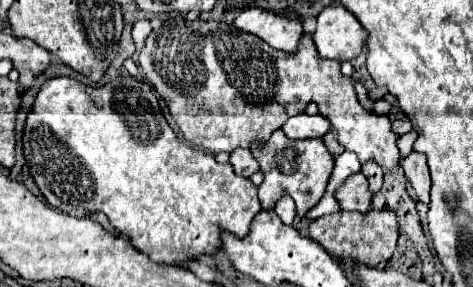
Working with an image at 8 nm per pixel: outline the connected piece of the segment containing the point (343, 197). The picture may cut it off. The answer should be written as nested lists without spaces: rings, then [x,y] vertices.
[[[362,172],[350,174],[346,182],[338,188],[336,198],[340,202],[342,210],[358,210],[358,212],[368,212],[372,194],[368,190],[368,180]]]

